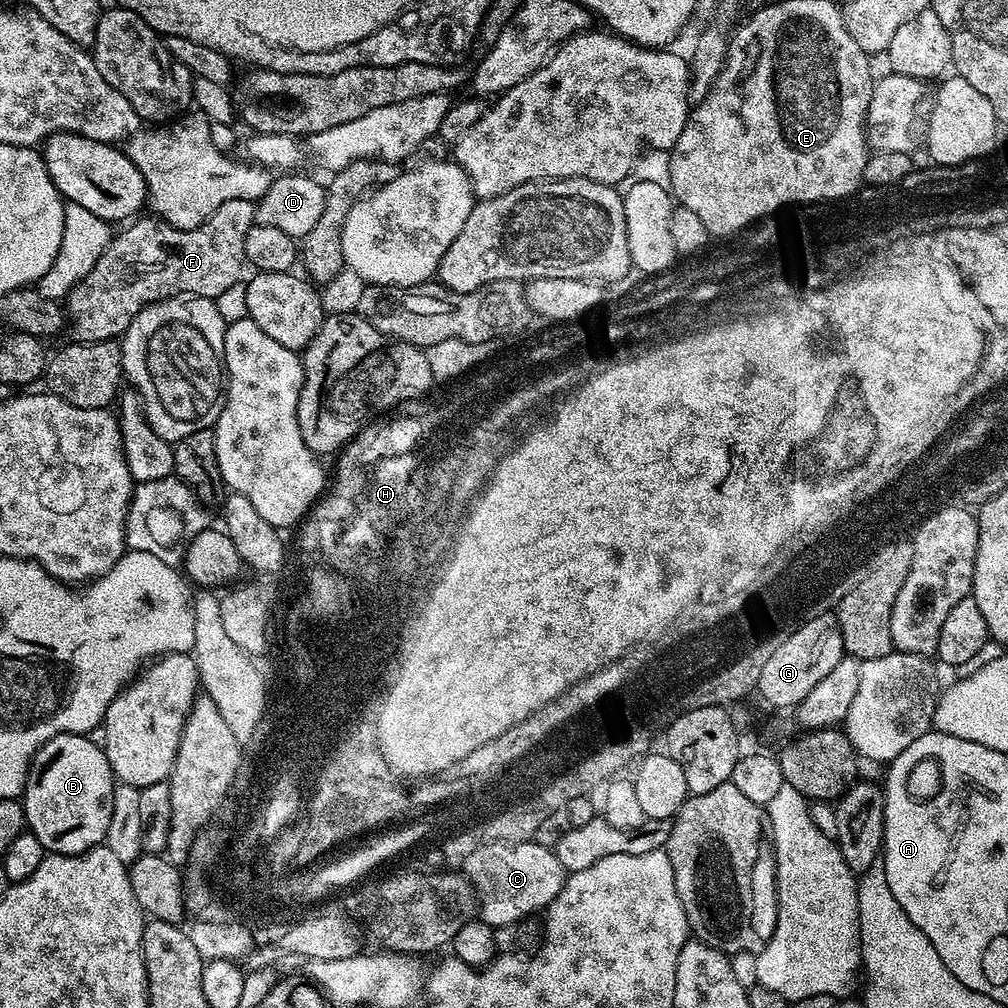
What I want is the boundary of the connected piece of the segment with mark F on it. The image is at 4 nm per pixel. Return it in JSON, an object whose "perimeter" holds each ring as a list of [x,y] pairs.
{"perimeter":[[[231,200],[222,205],[210,219],[197,228],[175,228],[173,224],[159,218],[140,220],[136,218],[127,225],[120,237],[109,243],[108,249],[100,255],[94,270],[85,280],[79,280],[76,287],[66,297],[66,316],[70,321],[70,332],[77,341],[89,344],[95,340],[116,340],[134,322],[143,308],[170,300],[174,296],[221,296],[240,279],[240,271],[246,268],[244,251],[246,234],[256,223],[257,205],[251,200]]]}

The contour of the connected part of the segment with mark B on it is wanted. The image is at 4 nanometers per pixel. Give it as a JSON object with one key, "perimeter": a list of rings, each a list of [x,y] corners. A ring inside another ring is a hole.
{"perimeter":[[[64,732],[61,736],[50,738],[50,742],[35,752],[32,764],[28,767],[28,781],[24,784],[22,793],[27,831],[35,834],[38,842],[42,842],[45,853],[57,856],[80,856],[91,848],[101,847],[110,830],[117,783],[103,747],[97,741],[95,744],[87,735],[74,732]]]}

